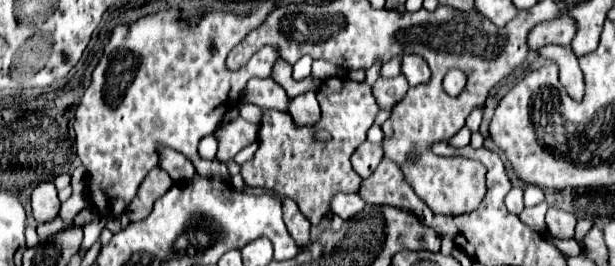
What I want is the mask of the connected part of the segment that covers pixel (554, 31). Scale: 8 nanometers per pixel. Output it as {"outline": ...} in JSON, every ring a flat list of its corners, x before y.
{"outline":[[563,16,563,18,535,26,527,36,527,46,529,46,529,50,537,50,547,44,569,46,573,36,575,36,575,24,571,22,569,16]]}

